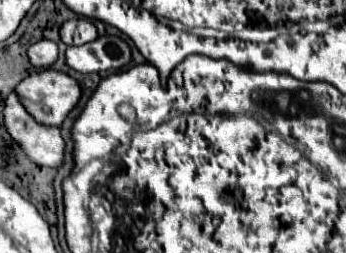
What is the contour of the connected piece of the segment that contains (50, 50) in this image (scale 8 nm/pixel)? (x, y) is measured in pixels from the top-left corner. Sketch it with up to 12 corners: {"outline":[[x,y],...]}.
{"outline":[[40,40],[28,48],[30,62],[48,68],[58,60],[58,44]]}

